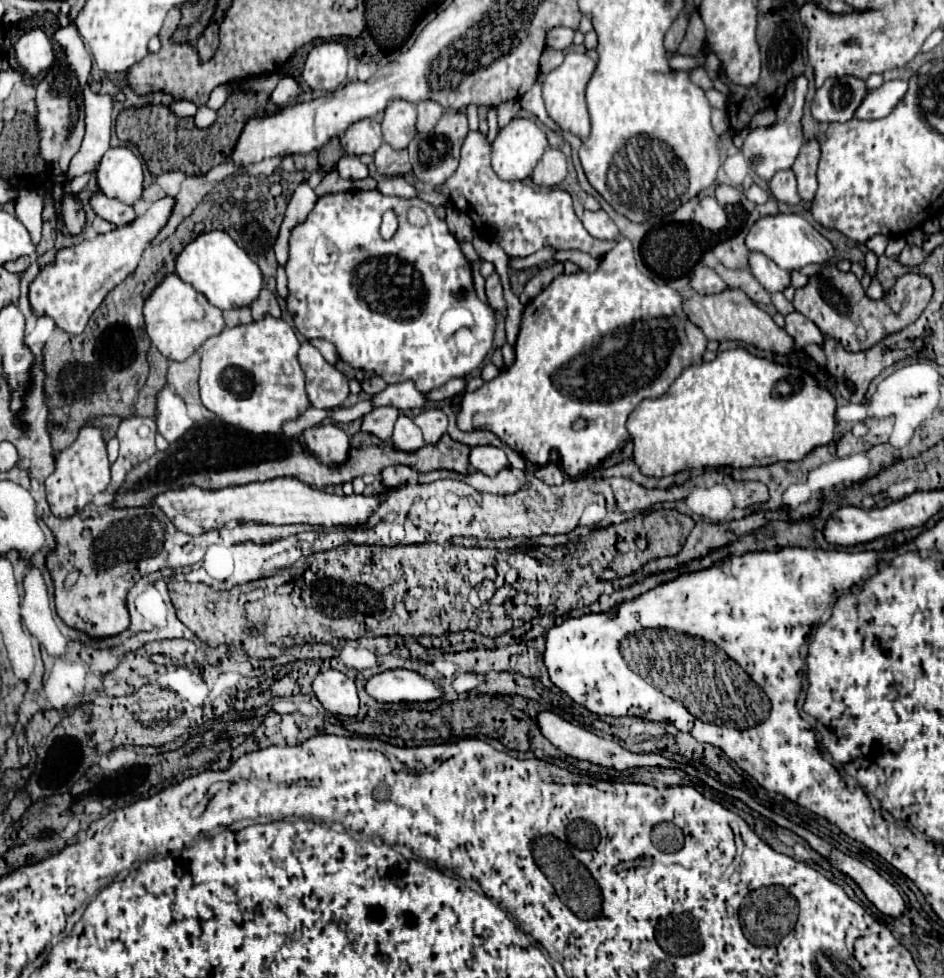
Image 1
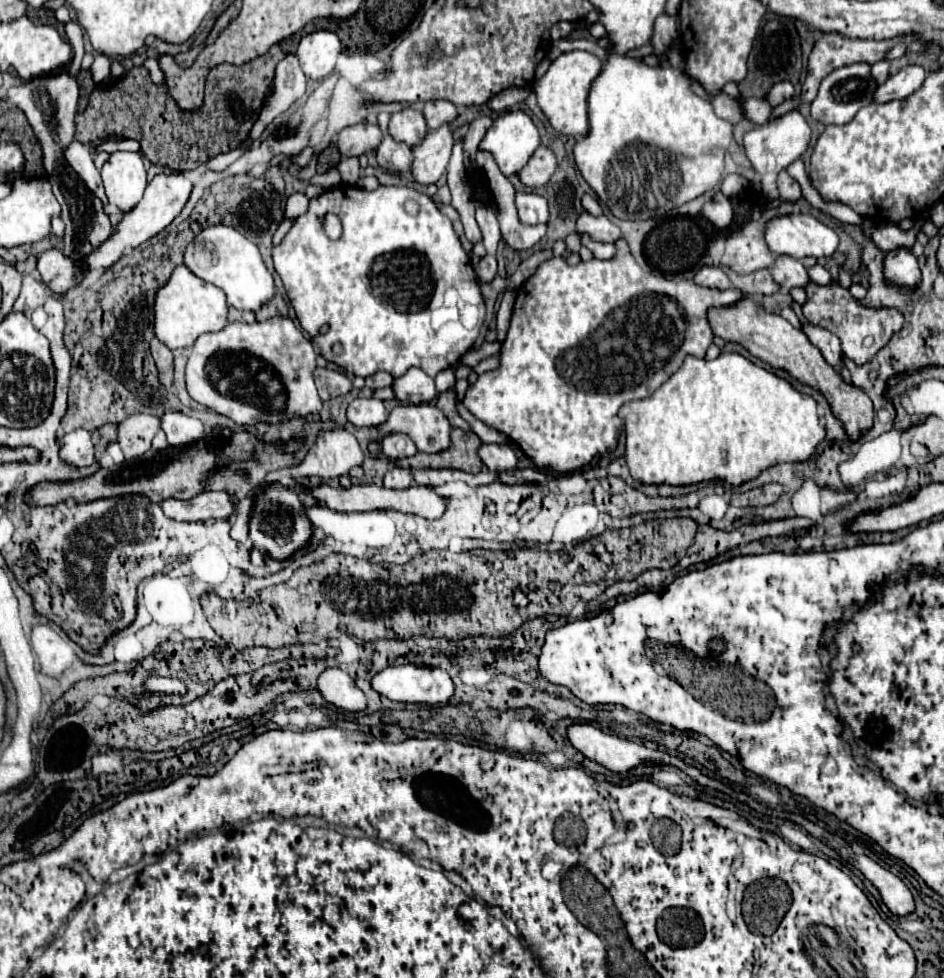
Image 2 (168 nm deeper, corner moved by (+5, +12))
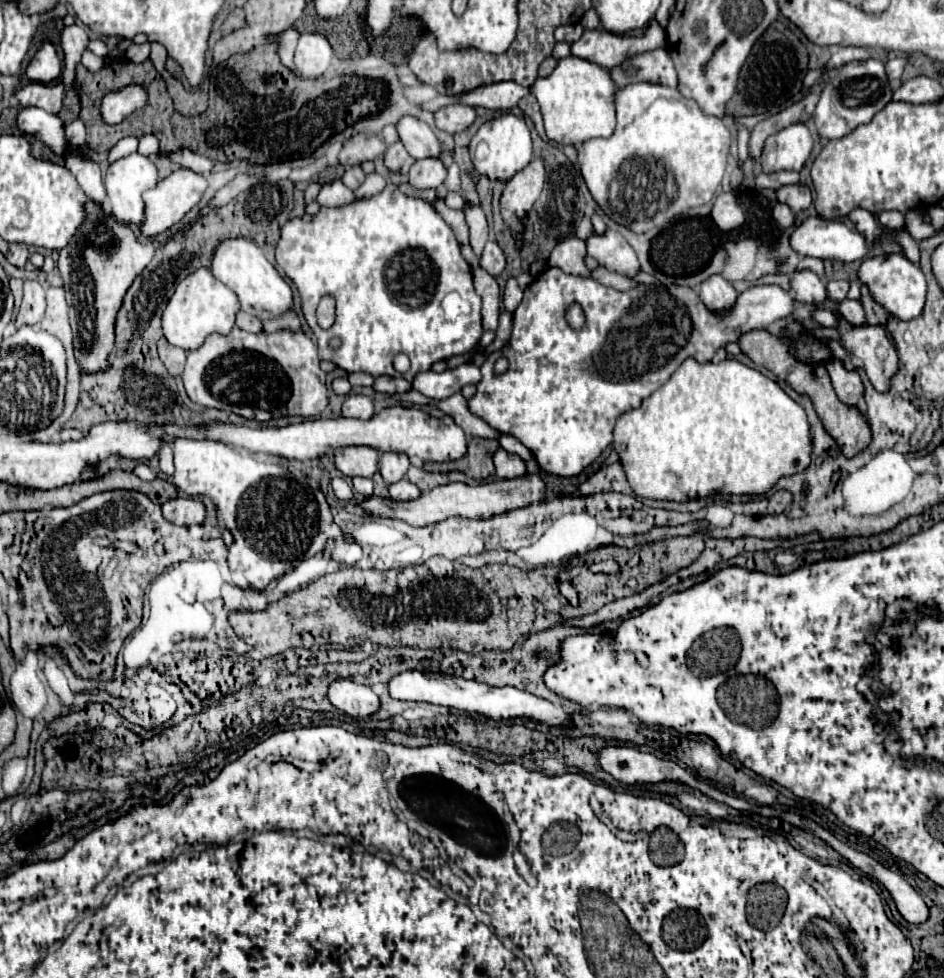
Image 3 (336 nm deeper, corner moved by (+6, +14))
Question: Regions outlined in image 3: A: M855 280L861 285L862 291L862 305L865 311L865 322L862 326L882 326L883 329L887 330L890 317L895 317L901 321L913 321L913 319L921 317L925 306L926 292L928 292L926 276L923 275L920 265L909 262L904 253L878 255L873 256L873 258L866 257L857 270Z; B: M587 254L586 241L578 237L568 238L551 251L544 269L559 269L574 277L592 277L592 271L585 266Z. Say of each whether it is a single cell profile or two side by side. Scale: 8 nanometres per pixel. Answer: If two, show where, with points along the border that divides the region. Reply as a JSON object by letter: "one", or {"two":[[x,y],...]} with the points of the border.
{"A":{"two":[[861,286],[865,287],[868,294],[890,316]]},"B":"one"}

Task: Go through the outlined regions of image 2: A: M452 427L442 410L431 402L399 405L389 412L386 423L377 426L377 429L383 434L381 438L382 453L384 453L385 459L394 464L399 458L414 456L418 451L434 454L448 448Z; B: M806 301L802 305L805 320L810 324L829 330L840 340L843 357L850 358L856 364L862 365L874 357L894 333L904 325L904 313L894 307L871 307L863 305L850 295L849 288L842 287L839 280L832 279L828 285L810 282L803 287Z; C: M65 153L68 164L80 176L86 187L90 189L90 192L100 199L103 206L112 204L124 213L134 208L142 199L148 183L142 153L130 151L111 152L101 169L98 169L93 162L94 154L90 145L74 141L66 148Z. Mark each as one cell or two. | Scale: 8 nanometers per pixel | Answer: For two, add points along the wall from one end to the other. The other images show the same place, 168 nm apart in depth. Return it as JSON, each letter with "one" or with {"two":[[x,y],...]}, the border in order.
{"A":{"two":[[383,435],[391,431],[403,432],[418,450]]},"B":"one","C":{"two":[[101,169],[102,185],[109,203]]}}

